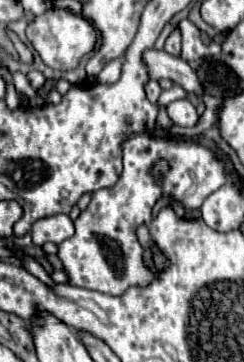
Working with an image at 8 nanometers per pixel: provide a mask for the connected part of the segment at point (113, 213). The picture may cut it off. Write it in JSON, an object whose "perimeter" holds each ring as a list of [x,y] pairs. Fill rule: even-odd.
{"perimeter":[[[134,135],[124,141],[122,153],[124,171],[120,183],[96,191],[88,209],[82,211],[74,223],[76,233],[58,245],[58,257],[72,285],[114,297],[134,285],[150,285],[150,281],[154,281],[154,273],[144,261],[144,247],[136,237],[136,229],[152,220],[154,205],[160,199],[170,199],[178,201],[184,209],[200,209],[204,197],[226,183],[222,163],[206,147],[192,141],[178,143],[150,135]],[[162,159],[168,163],[168,171],[158,179],[152,175],[152,167]]]}

